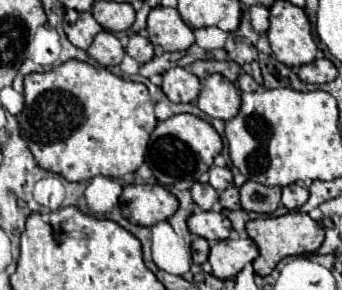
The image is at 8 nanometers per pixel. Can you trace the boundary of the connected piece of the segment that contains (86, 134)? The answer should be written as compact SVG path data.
M70 59L52 71L26 75L24 97L26 107L20 117L20 133L42 169L60 173L68 181L90 181L96 175L120 179L134 173L144 163L146 145L156 127L156 117L154 103L142 83L126 81L106 67L94 67L90 63Z

